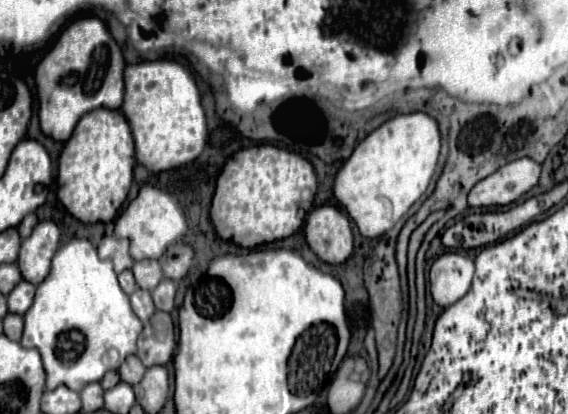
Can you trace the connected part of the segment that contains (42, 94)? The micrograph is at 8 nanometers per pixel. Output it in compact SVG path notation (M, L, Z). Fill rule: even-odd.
M82 18L72 22L58 38L54 48L40 62L36 86L40 98L40 128L54 140L68 140L82 114L92 108L120 108L124 100L124 56L106 24L100 18ZM94 60L94 74L88 76Z

